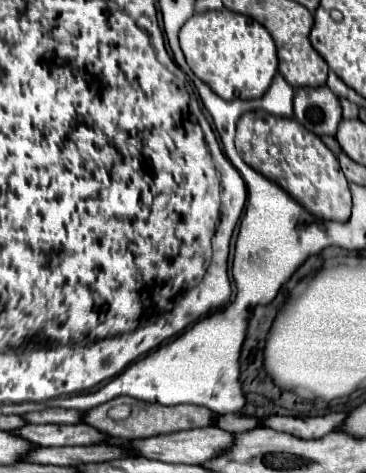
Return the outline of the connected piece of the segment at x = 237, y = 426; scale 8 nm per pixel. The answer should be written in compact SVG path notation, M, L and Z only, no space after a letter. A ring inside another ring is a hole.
M222 414L218 416L218 422L214 422L214 426L228 430L228 432L246 432L246 430L258 428L260 422L258 418L244 416L244 414Z

